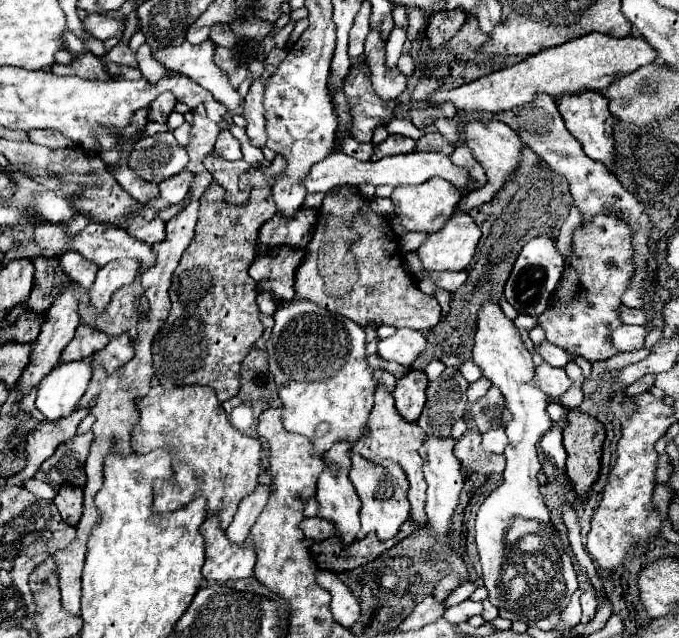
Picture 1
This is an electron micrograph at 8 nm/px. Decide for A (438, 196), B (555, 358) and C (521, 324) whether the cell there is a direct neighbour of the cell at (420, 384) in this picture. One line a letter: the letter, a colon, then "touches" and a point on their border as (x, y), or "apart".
A: apart
B: apart
C: apart

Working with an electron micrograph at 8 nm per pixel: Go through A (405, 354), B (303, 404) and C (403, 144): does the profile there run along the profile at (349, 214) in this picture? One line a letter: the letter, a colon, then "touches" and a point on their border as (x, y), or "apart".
A: touches (411, 328)
B: touches (332, 311)
C: apart

